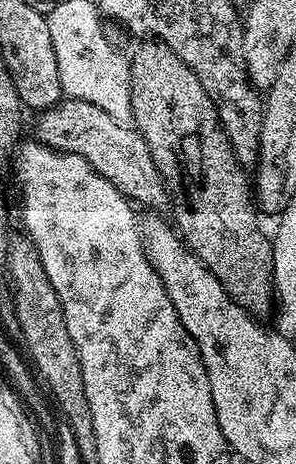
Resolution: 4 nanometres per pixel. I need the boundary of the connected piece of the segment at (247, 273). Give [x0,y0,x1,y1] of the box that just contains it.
[129,38,276,318]

